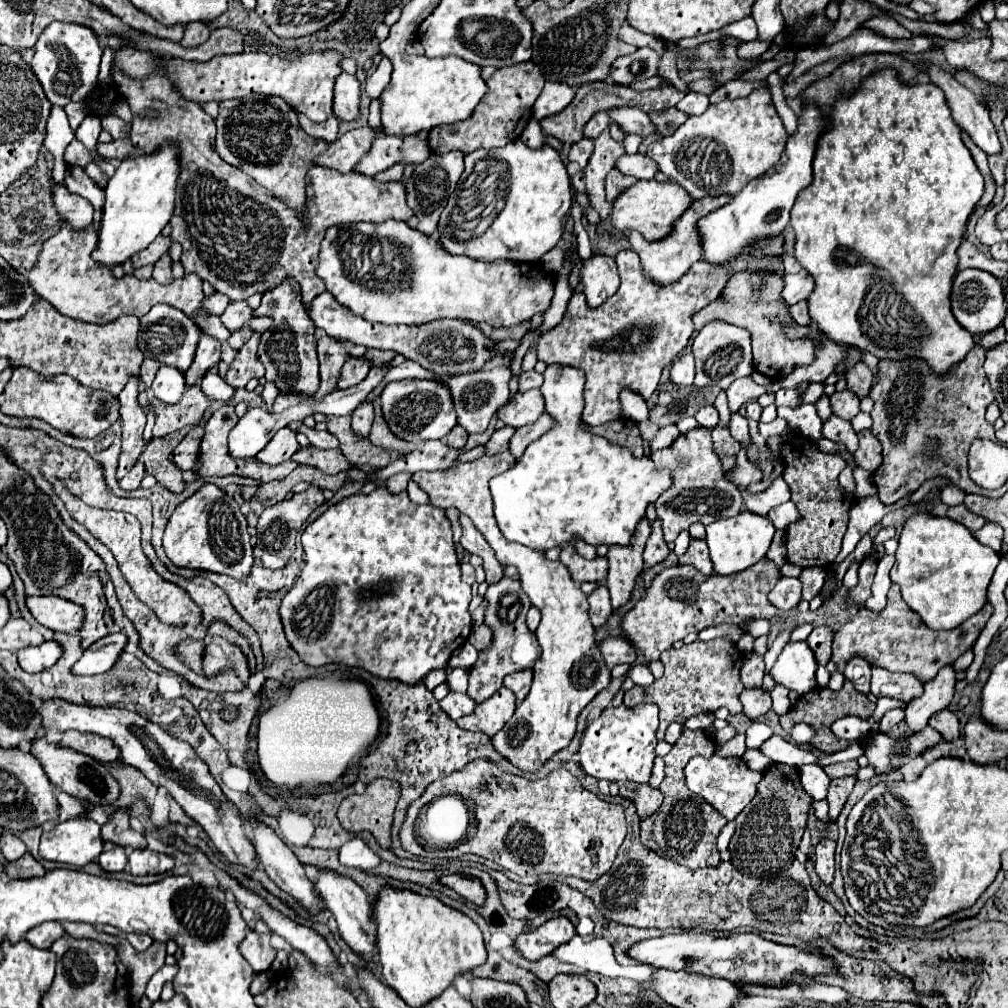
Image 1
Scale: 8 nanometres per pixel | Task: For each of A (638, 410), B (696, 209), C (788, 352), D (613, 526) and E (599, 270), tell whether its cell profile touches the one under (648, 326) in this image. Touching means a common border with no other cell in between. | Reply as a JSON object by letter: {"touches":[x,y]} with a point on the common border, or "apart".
{"A":{"touches":[630,392]},"B":{"touches":[652,279]},"C":{"touches":[710,303]},"D":{"touches":[583,386]},"E":{"touches":[608,297]}}

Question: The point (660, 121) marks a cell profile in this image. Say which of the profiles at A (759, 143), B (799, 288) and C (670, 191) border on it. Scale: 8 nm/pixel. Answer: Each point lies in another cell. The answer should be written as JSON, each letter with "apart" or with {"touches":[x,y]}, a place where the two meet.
{"A":{"touches":[677,128]},"B":"apart","C":"apart"}

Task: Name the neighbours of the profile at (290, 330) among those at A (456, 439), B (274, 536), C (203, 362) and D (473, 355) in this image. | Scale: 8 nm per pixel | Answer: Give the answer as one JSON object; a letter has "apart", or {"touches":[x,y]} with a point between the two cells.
{"A":"apart","B":"apart","C":"apart","D":{"touches":[311,319]}}

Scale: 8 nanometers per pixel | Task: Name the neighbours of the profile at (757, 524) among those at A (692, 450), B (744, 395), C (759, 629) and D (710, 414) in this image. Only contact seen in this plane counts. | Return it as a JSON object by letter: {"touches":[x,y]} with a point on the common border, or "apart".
{"A":{"touches":[725,518]},"B":"apart","C":"apart","D":"apart"}

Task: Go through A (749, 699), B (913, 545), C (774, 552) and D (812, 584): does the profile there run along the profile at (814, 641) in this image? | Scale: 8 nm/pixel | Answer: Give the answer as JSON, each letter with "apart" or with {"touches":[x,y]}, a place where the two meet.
{"A":"apart","B":"apart","C":"apart","D":"apart"}

